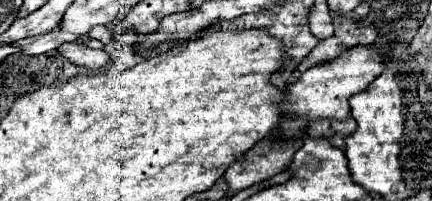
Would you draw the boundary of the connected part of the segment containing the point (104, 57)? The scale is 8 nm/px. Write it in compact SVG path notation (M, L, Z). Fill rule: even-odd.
M66 42L62 46L58 46L58 52L70 60L72 64L78 64L78 66L86 66L86 68L100 68L108 62L108 54L104 50L92 50L92 48L86 48L78 42Z

